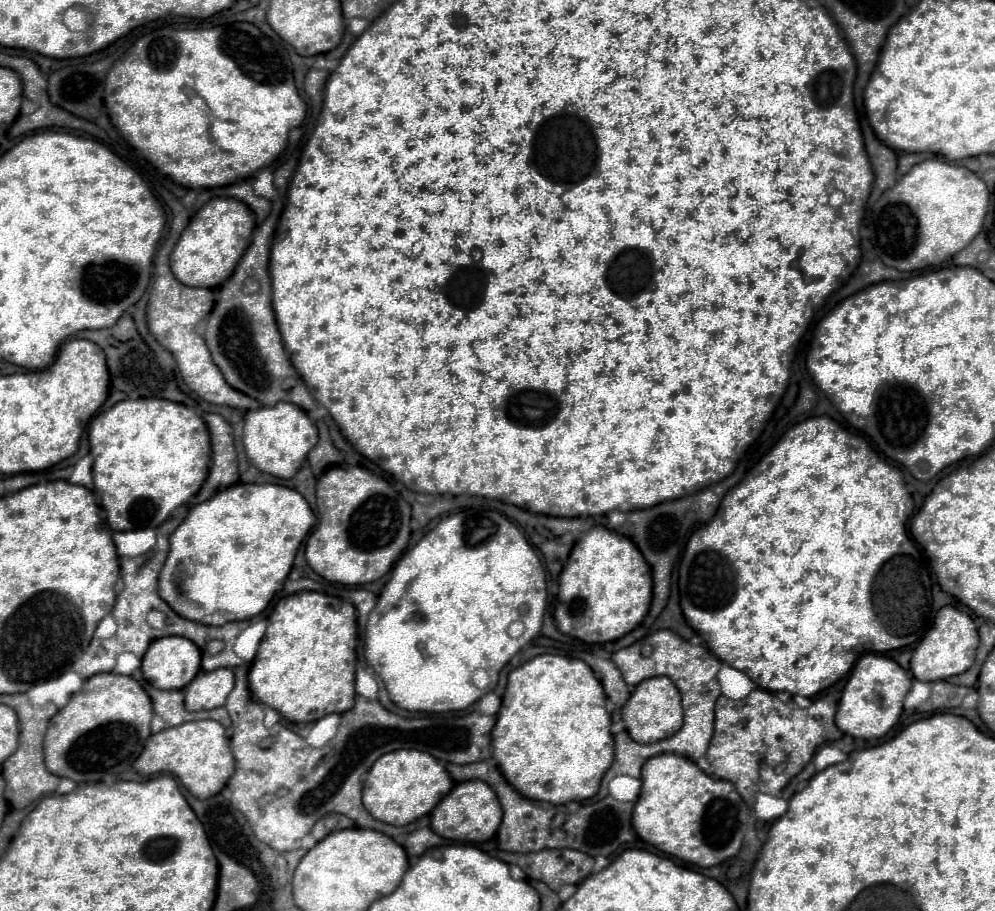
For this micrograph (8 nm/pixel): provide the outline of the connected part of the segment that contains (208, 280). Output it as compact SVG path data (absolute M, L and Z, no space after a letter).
M211 198L189 222L171 252L171 272L189 286L215 288L227 280L243 256L255 228L251 208L235 198Z

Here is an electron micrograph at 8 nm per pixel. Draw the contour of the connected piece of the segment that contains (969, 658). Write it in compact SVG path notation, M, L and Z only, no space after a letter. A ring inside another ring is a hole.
M943 606L935 616L933 628L925 634L925 638L915 648L910 661L910 670L914 678L921 682L947 680L971 668L977 646L979 646L979 634L977 634L977 626L973 618L959 608Z

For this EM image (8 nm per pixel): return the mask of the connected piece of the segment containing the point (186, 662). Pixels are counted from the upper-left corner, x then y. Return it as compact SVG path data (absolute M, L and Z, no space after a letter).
M183 636L153 640L141 664L149 684L161 690L185 688L201 670L201 650Z

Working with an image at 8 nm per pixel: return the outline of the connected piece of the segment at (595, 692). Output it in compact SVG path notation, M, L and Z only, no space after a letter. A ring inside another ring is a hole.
M557 654L535 656L523 666L511 670L509 684L502 696L497 724L491 732L493 758L499 764L505 780L529 800L567 804L593 798L599 790L603 774L613 762L611 716L605 708L605 692L593 670L579 658Z

